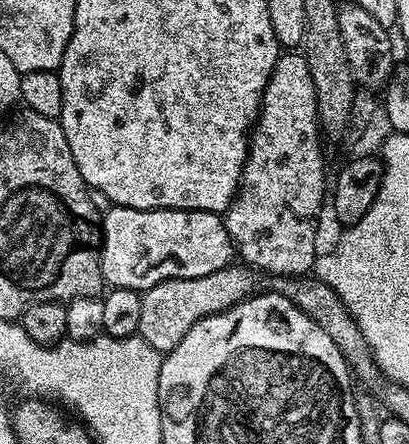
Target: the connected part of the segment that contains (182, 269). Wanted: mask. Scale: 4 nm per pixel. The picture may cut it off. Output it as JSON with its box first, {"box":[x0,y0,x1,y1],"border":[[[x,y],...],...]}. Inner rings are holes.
{"box":[98,206,236,294],"border":[[[112,206],[110,210],[102,213],[102,232],[103,248],[100,247],[98,253],[104,285],[111,288],[131,288],[140,294],[146,292],[148,288],[173,278],[205,278],[205,274],[213,274],[213,270],[226,268],[236,255],[235,245],[224,217],[218,212]]]}

